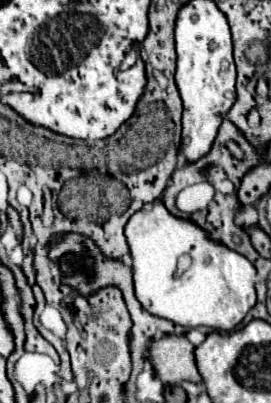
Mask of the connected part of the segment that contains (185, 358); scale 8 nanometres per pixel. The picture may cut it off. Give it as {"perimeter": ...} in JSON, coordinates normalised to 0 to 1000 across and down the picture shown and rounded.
{"perimeter":[[[635,831],[561,846],[554,896],[576,916],[576,935],[613,955],[657,955],[672,945],[738,950],[716,866],[723,861],[679,831]]]}

